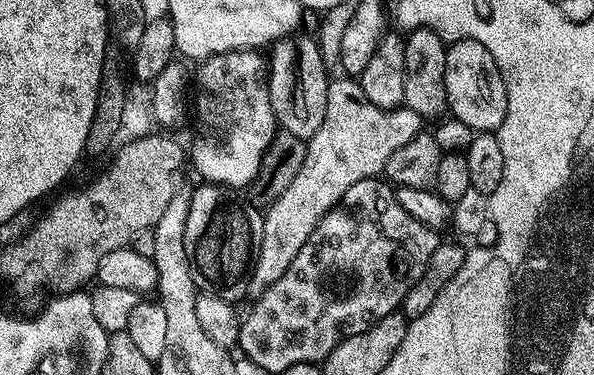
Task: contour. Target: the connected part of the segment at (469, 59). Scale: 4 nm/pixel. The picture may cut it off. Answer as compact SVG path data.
M458 39L450 44L445 57L445 93L450 114L465 121L477 133L495 133L505 121L507 90L493 61L493 53L476 39Z

